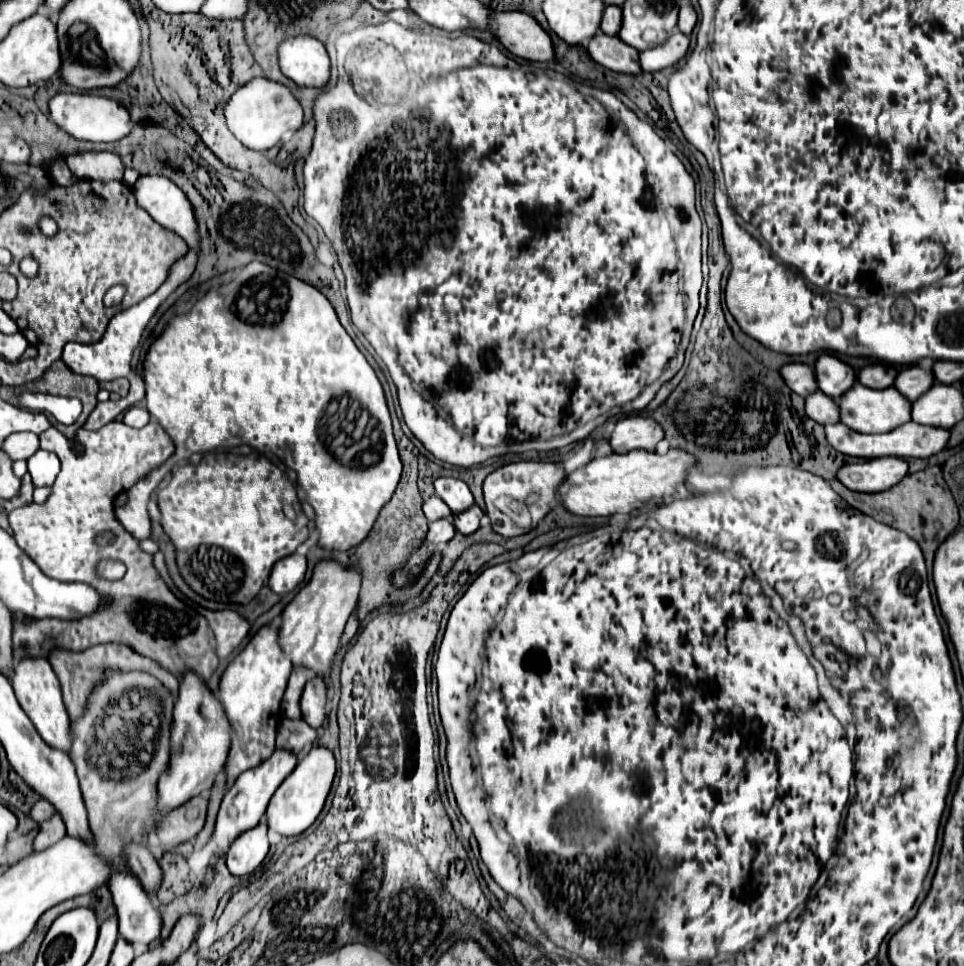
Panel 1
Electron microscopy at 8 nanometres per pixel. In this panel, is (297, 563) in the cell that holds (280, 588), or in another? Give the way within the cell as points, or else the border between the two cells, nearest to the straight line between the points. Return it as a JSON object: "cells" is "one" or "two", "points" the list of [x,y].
{"cells":"one","points":[[279,579]]}

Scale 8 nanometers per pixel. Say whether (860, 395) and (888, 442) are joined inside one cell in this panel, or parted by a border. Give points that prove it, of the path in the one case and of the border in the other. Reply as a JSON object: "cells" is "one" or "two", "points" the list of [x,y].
{"cells":"two","points":[[846,425],[859,433],[883,434],[888,433],[890,430],[893,431],[893,429],[905,425],[905,423],[909,423]]}

